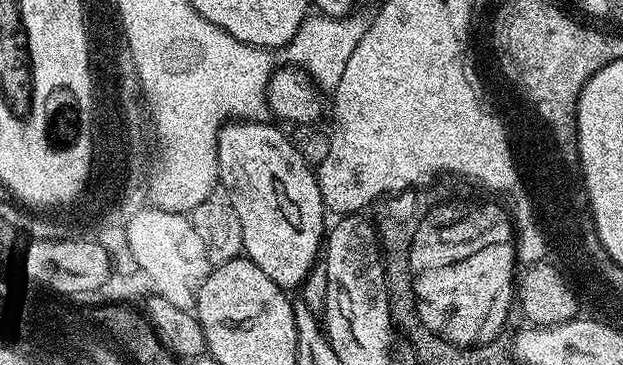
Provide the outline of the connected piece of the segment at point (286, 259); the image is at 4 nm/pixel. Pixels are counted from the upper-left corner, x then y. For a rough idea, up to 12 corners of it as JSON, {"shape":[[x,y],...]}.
{"shape":[[268,121],[218,133],[243,254],[296,289],[321,258],[313,164]]}

